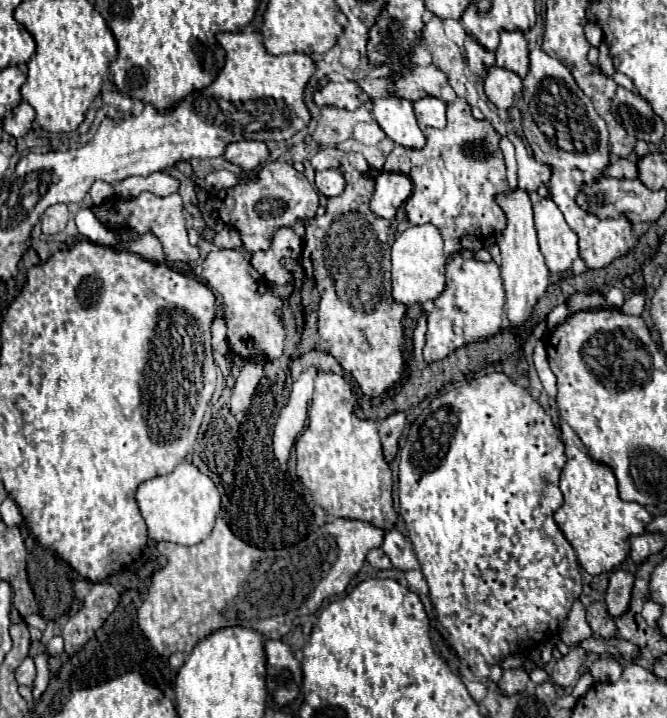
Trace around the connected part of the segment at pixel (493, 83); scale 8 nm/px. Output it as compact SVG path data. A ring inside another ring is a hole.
M492 66L484 78L484 92L498 110L508 110L522 98L522 80L506 68Z

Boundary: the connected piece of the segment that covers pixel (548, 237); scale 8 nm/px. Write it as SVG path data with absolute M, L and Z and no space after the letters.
M542 198L536 206L534 206L534 224L536 224L536 232L538 232L538 242L540 242L540 252L546 260L546 266L552 274L560 274L566 272L572 262L578 258L578 236L576 232L566 224L564 214L560 212L560 208L554 204L552 198Z

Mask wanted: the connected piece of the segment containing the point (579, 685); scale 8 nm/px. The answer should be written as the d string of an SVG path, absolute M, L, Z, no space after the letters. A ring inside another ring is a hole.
M584 672L582 676L580 676L580 680L576 682L576 686L574 686L574 690L572 690L572 696L578 700L578 698L582 698L590 688L592 688L592 684L594 684L594 678L588 674L588 672Z

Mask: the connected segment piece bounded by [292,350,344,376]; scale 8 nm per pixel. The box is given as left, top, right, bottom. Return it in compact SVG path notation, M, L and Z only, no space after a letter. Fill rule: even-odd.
M310 350L308 354L296 358L292 362L292 376L298 376L300 372L304 372L306 368L318 368L318 370L324 370L324 372L334 372L334 374L344 374L344 370L340 368L340 364L330 356L330 354L324 354L322 350Z

